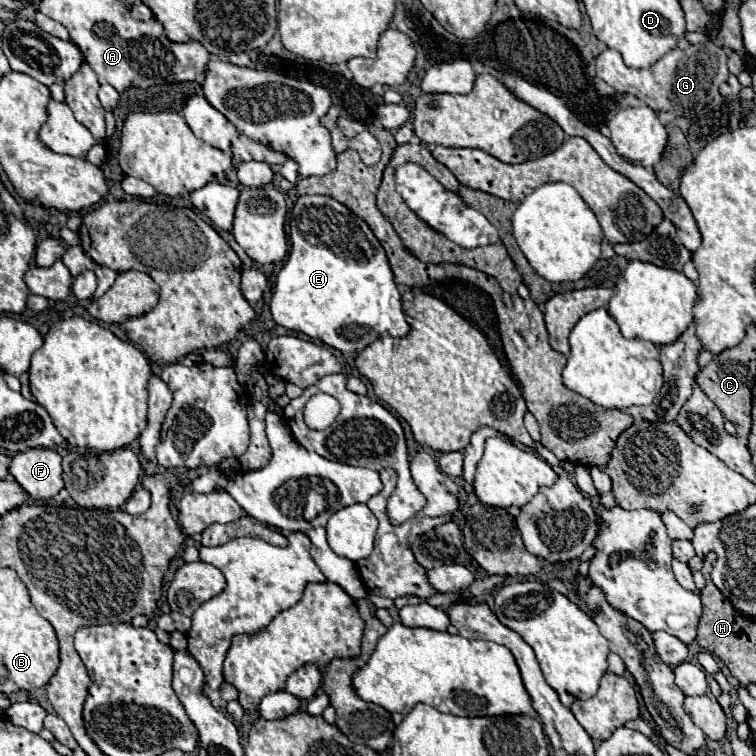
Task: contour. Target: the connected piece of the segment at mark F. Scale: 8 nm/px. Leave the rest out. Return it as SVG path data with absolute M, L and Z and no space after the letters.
M27 449L17 453L9 473L33 499L39 501L47 501L63 489L61 455L51 449Z

